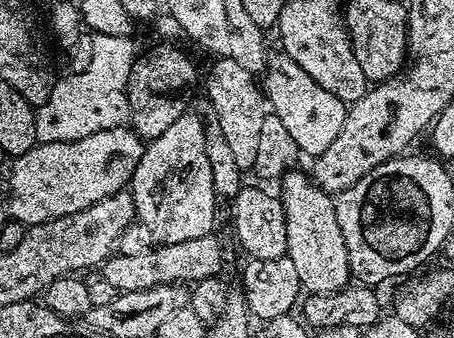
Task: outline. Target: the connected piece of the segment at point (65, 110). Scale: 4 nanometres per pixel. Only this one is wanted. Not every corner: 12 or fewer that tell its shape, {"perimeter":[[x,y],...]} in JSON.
{"perimeter":[[94,33],[35,110],[41,143],[123,126],[133,38]]}

